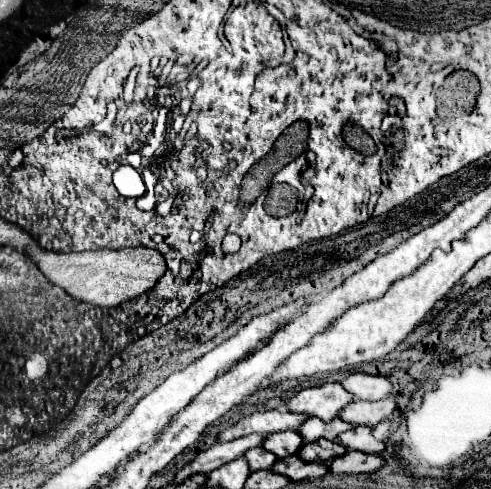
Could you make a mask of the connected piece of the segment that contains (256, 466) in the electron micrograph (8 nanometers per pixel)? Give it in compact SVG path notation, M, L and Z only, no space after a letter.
M252 448L244 454L248 458L248 464L250 464L250 470L256 472L256 470L268 470L278 458L272 456L272 452L264 450L264 448Z

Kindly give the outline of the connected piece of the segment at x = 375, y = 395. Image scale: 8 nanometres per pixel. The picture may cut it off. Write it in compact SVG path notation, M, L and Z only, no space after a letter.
M362 372L348 374L342 386L360 400L382 400L392 392L392 382L384 376L370 376Z

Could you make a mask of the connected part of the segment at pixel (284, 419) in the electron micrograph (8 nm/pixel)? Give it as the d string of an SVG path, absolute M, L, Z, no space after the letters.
M270 410L270 412L254 412L248 418L242 418L236 426L230 426L228 430L224 430L220 434L220 442L226 440L234 440L240 436L248 436L252 432L268 436L272 432L284 432L290 428L300 426L300 422L304 422L304 418L308 418L308 414L294 414L294 412L278 412L278 410Z

